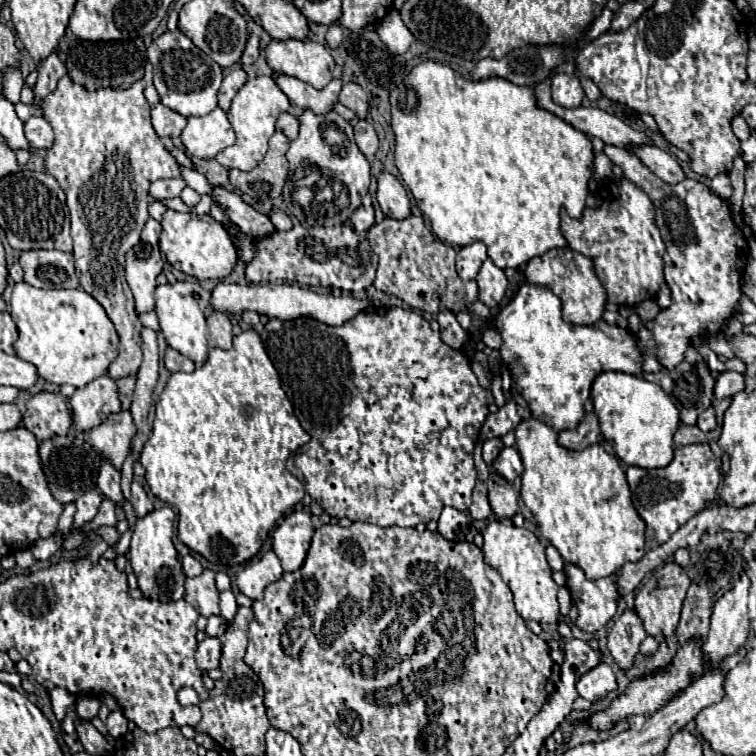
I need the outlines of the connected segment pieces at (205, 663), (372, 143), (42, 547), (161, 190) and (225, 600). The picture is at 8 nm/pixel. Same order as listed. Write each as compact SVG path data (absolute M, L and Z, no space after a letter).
M206 637L204 641L198 643L198 651L196 651L196 663L202 671L208 669L216 669L218 661L220 661L220 639L218 637Z
M356 121L354 123L354 133L356 133L356 145L358 149L368 157L378 151L378 135L374 127L368 121Z
M48 537L48 539L36 541L36 543L30 547L30 551L32 551L32 555L36 557L36 560L46 561L56 553L56 549L58 549L60 545L62 545L62 541L60 541L58 537Z
M182 177L174 179L158 179L150 187L150 195L154 199L168 199L168 197L178 197L180 191L186 187L186 181Z
M231 590L220 592L220 616L228 623L230 623L236 611L238 605L236 602L236 597Z

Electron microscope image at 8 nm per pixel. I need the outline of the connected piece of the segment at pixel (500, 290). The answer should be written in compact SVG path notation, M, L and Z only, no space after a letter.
M486 259L476 281L480 287L480 301L484 305L488 305L490 309L496 309L508 287L508 279L506 279L504 271L498 269L490 259Z

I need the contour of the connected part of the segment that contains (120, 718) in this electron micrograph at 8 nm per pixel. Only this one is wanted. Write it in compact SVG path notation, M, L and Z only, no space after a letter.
M116 709L116 711L110 713L110 717L106 721L106 727L108 727L108 733L112 737L122 737L122 735L128 733L128 719L122 715L120 709Z

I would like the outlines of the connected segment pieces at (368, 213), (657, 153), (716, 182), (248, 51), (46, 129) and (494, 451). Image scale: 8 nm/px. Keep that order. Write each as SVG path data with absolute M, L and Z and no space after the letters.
M360 205L360 207L352 213L350 221L352 221L352 227L354 227L358 233L366 233L366 231L374 225L374 209L372 209L372 205Z
M632 147L630 149L634 155L638 155L642 159L642 163L654 173L658 175L662 181L670 183L670 185L676 185L680 181L686 179L680 163L668 155L666 151L658 149L658 147Z
M716 175L716 177L710 181L710 189L712 189L712 193L718 195L720 199L730 199L730 195L732 195L732 185L730 185L728 175Z
M250 33L248 43L246 43L246 49L242 53L242 63L244 65L252 65L258 59L258 55L260 55L260 39L258 39L258 35Z
M30 117L24 125L26 137L38 151L48 151L54 145L54 131L44 117Z
M488 439L488 441L484 441L482 457L484 457L486 465L492 465L492 461L498 457L498 453L500 453L502 447L504 447L504 443L500 439Z

